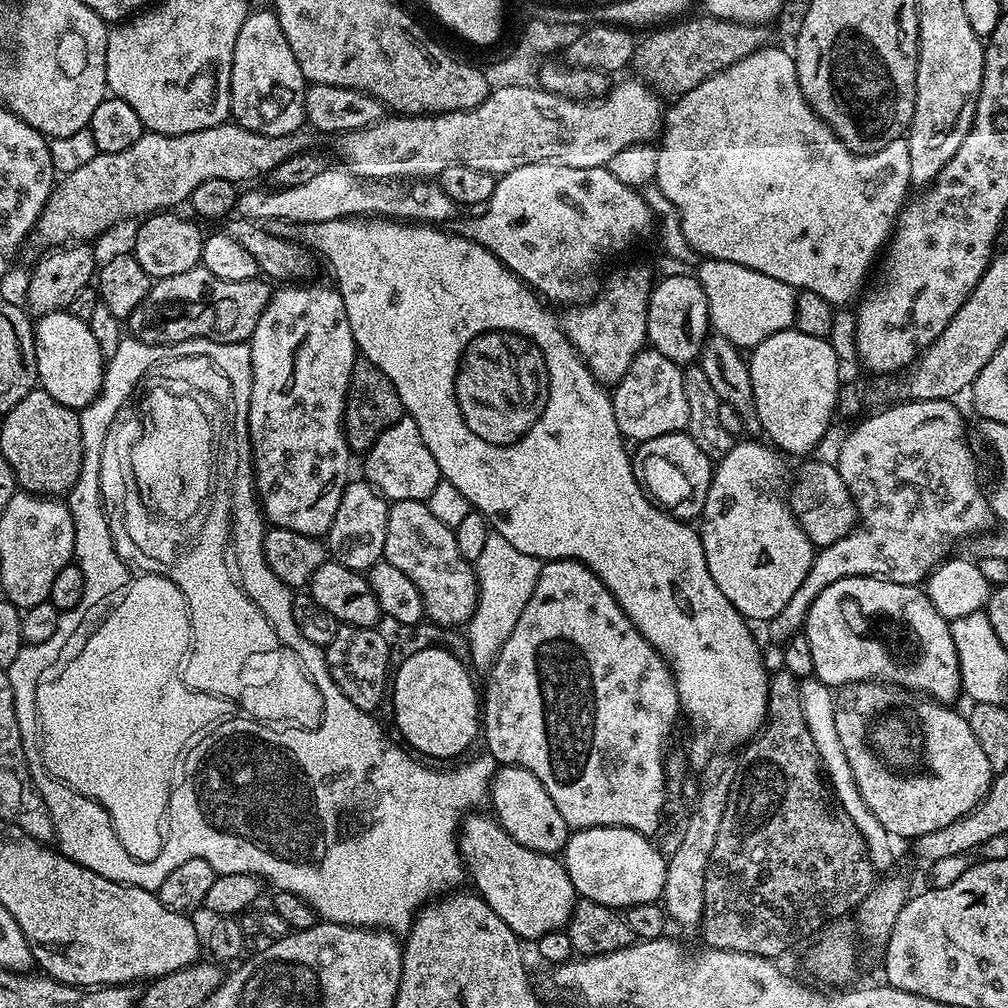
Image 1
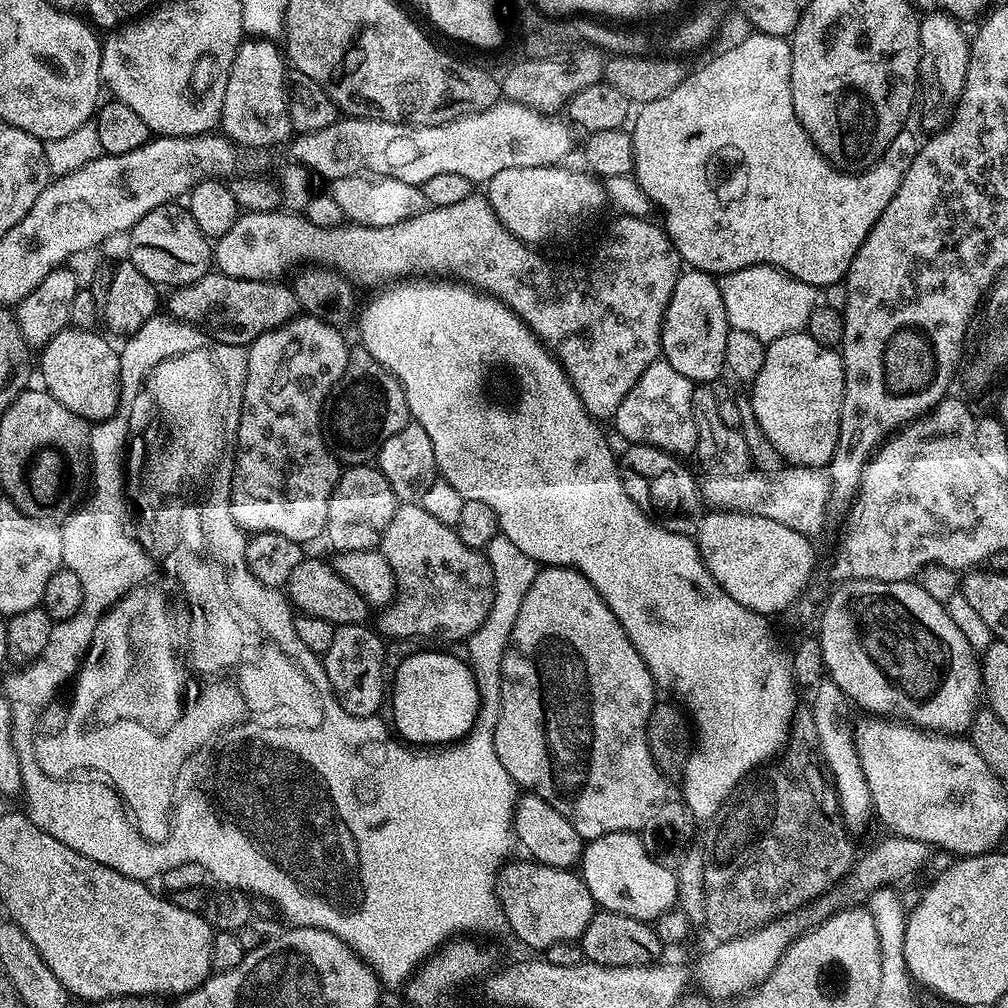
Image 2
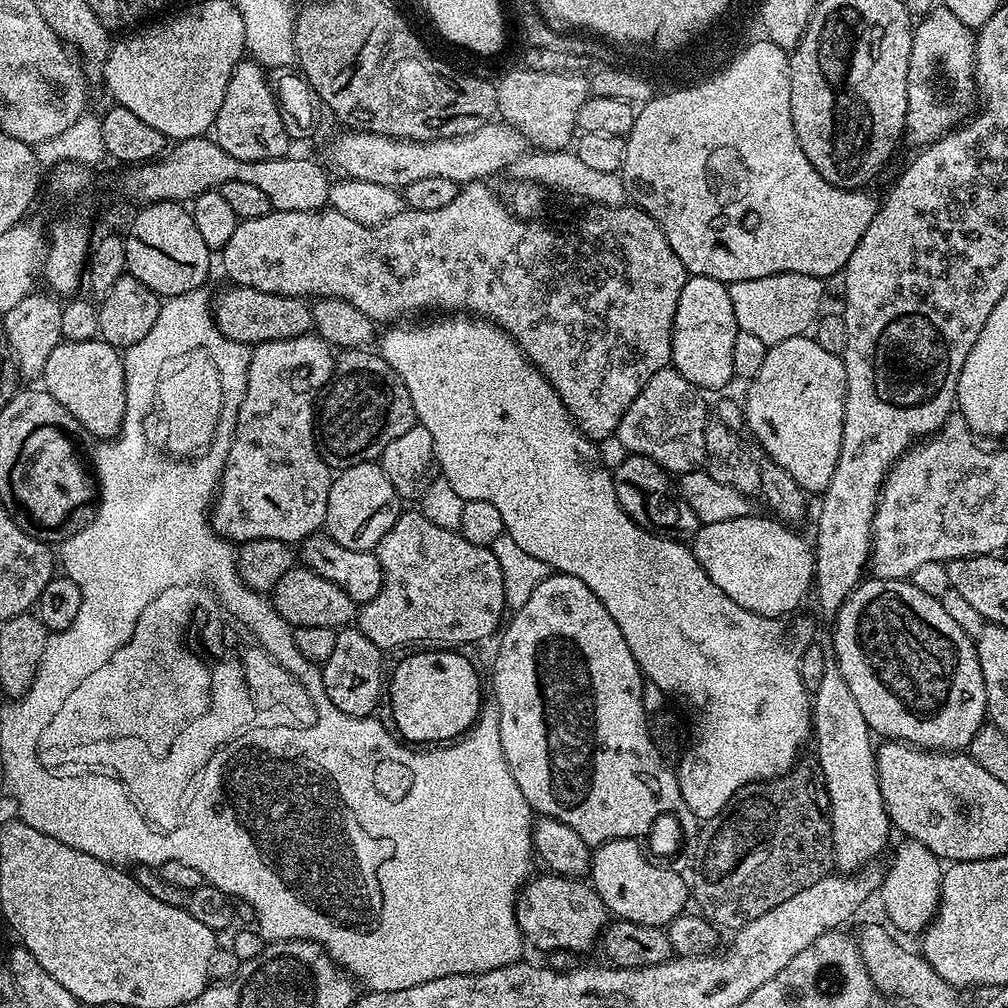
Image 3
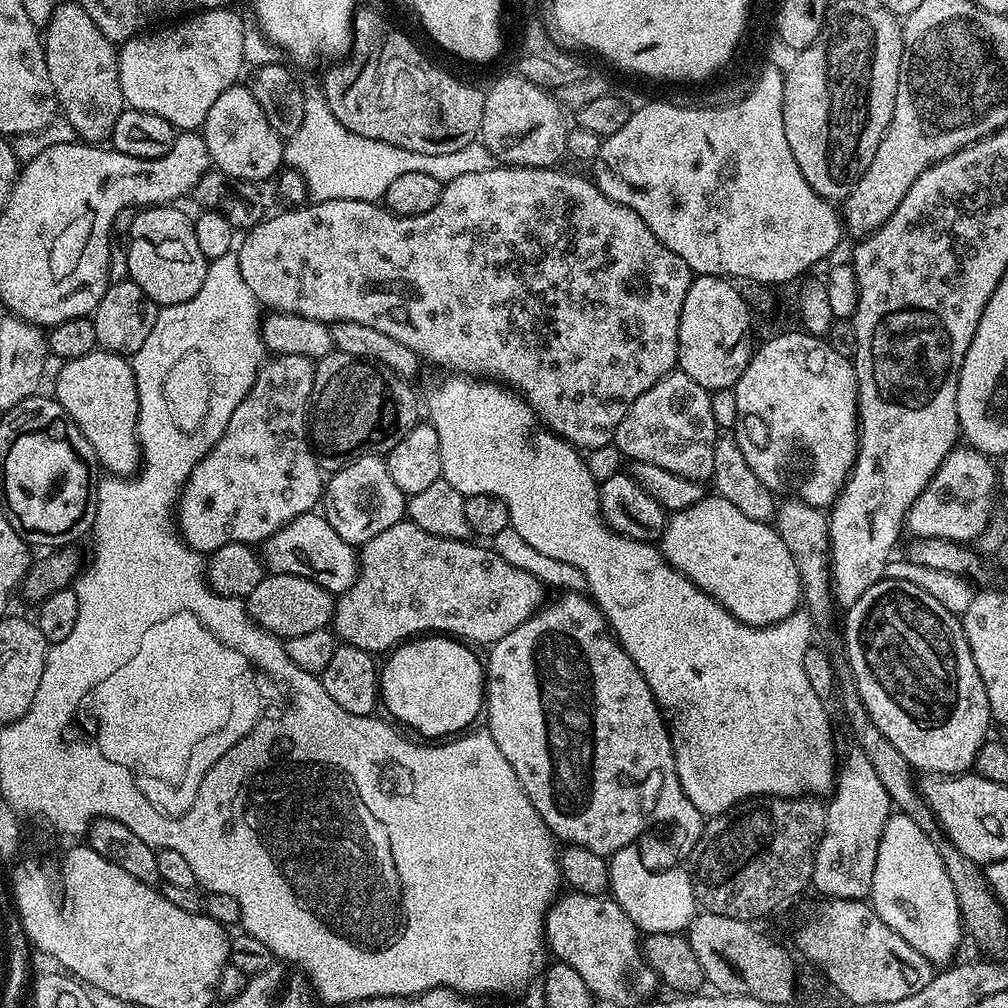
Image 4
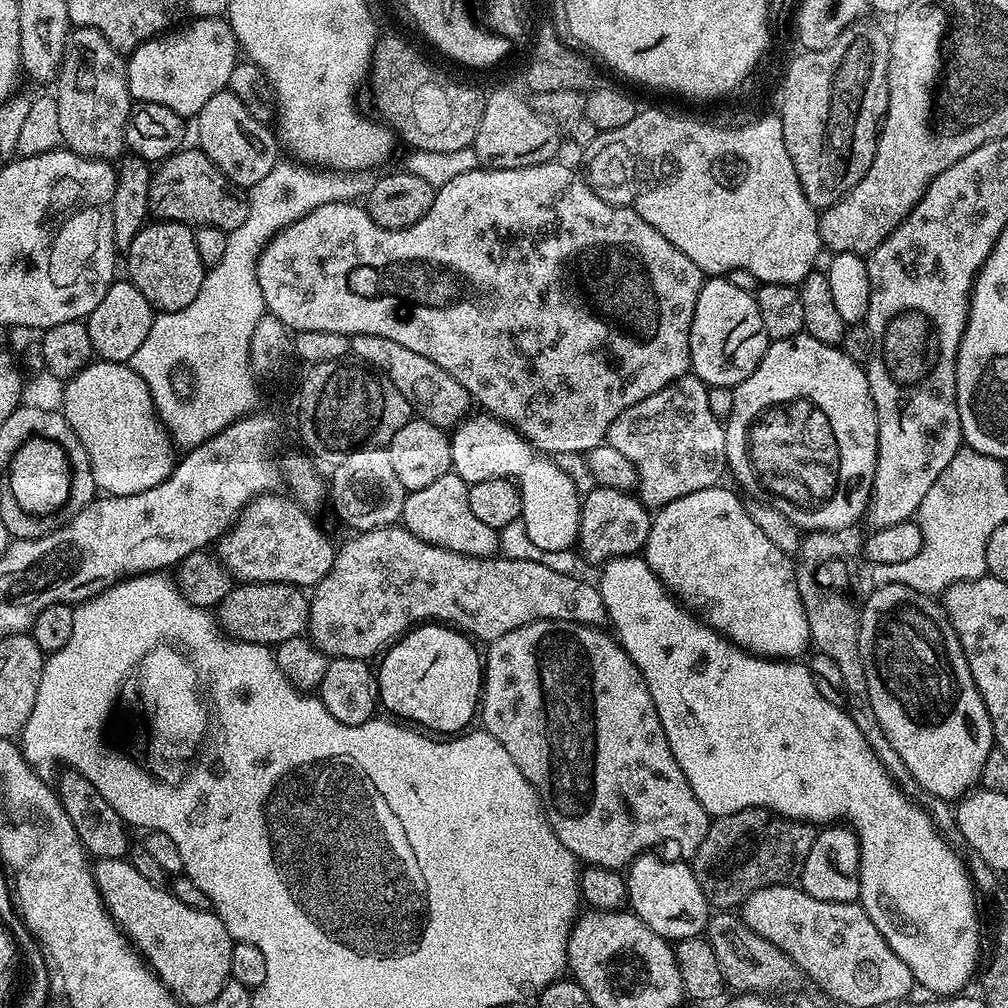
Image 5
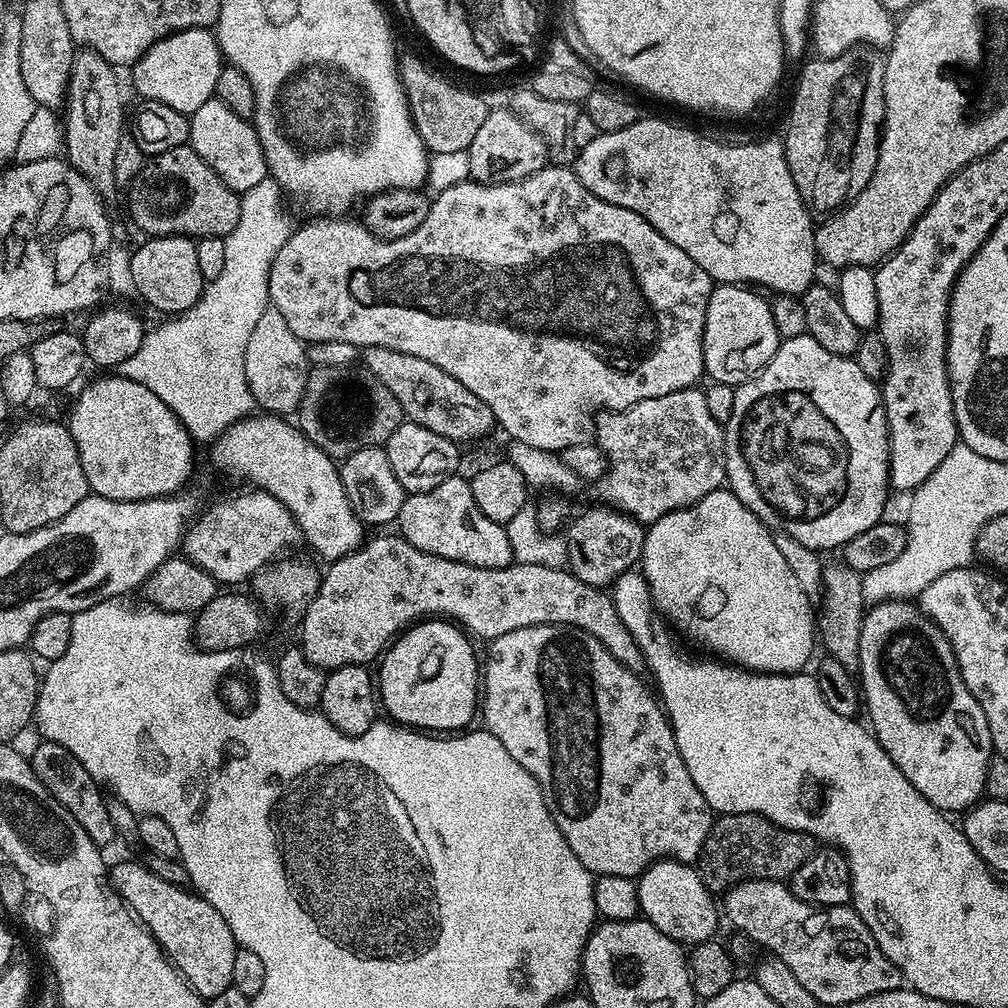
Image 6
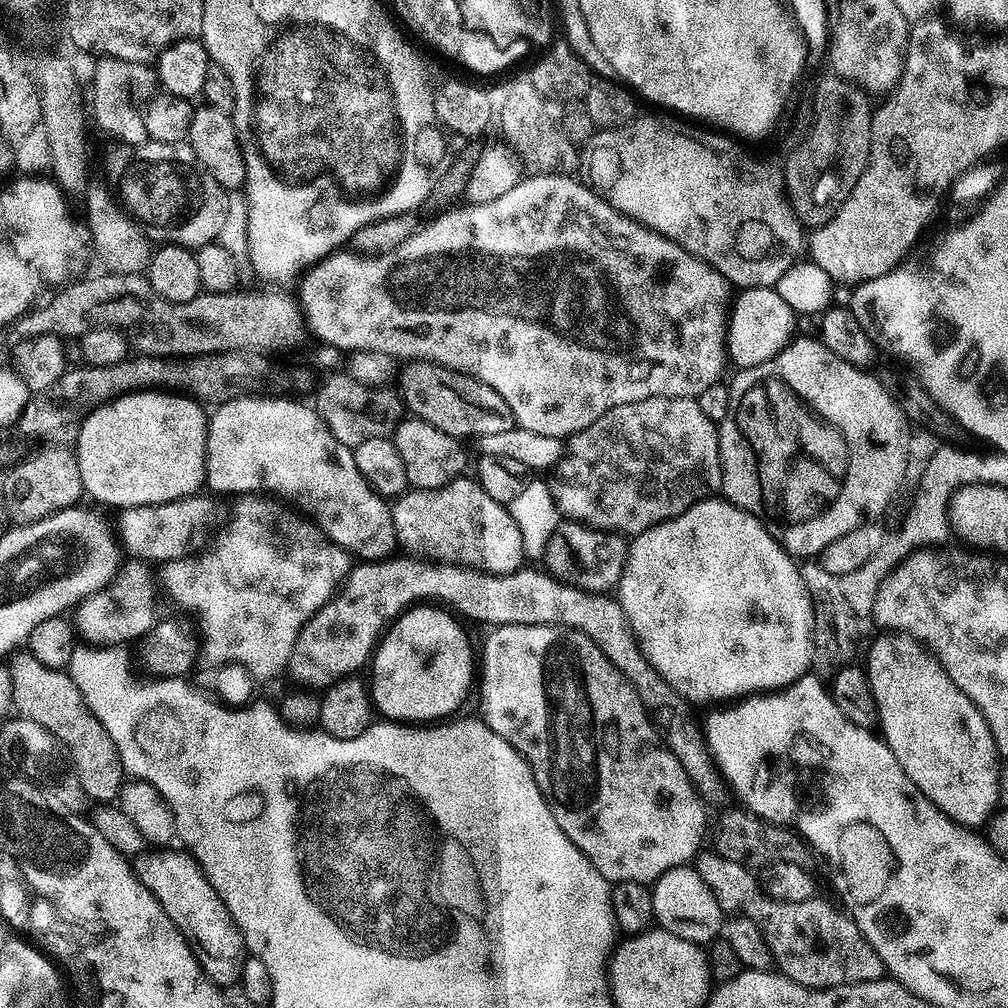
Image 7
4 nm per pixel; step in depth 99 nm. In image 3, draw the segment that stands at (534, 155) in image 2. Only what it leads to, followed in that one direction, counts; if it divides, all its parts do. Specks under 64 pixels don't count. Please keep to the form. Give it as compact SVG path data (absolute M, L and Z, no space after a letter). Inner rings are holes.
M489 122L477 132L449 140L396 140L393 136L355 130L344 130L341 133L341 136L333 138L328 148L327 163L332 163L345 177L369 180L397 190L403 190L418 178L435 176L450 178L460 186L480 182L488 178L484 176L492 176L503 168L505 171L506 162L515 160L526 148L524 135L503 122Z

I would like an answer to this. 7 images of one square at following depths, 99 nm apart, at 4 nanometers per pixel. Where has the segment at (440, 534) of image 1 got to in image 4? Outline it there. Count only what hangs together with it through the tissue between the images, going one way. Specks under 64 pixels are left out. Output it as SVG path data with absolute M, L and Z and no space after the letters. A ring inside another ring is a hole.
M407 518L398 521L394 526L390 526L390 530L382 530L382 534L374 534L374 538L370 538L370 542L366 542L359 549L358 571L354 586L350 586L350 590L339 593L336 600L336 612L332 616L331 627L337 637L345 644L358 646L358 650L381 654L380 652L385 651L384 653L387 653L401 642L407 641L409 638L419 637L421 634L447 634L453 638L463 638L473 645L491 646L502 638L506 638L506 634L510 634L510 630L518 630L518 626L522 626L522 622L529 620L533 612L539 612L545 603L544 591L546 591L546 585L534 574L530 574L518 566L510 566L510 562L502 559L501 556L492 551L491 547L484 545L483 548L480 544L472 543L468 540L451 540L434 534L426 534L426 530L422 530L422 526L418 526L413 520Z

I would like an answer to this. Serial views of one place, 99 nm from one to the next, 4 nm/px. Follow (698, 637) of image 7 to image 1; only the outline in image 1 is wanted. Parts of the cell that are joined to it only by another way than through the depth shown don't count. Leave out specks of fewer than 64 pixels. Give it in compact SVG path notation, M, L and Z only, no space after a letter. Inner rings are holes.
M756 438L748 439L752 440L741 439L739 442L733 443L731 450L715 465L710 490L706 494L704 514L698 524L698 531L702 542L702 550L706 554L706 566L710 570L710 578L714 578L714 582L718 582L718 590L722 590L722 594L726 594L726 598L730 598L733 606L749 621L761 620L761 622L767 622L776 617L778 610L782 610L782 606L786 606L786 602L790 602L794 590L798 590L798 586L802 586L802 578L806 578L806 574L812 565L814 545L802 526L796 521L796 515L793 514L789 501L786 499L786 489L790 484L789 477L784 477L788 472L788 464L784 461L787 459L771 443L763 442L764 444L759 444Z

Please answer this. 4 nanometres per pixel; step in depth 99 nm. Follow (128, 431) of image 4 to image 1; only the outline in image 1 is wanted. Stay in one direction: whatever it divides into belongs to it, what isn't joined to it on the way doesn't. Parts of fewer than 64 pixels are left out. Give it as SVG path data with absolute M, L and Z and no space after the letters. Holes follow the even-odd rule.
M70 310L48 312L34 324L36 351L36 378L39 387L62 406L83 410L104 385L106 359L98 341L91 333L89 321L78 318Z

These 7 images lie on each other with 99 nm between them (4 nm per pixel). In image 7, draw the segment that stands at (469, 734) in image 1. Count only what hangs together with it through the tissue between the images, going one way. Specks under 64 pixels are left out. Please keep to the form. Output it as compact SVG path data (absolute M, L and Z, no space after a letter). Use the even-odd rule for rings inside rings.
M413 606L392 621L370 661L372 702L375 711L384 715L381 717L392 722L440 722L459 713L456 711L474 688L474 652L472 656L472 644L463 626L451 611L440 606Z

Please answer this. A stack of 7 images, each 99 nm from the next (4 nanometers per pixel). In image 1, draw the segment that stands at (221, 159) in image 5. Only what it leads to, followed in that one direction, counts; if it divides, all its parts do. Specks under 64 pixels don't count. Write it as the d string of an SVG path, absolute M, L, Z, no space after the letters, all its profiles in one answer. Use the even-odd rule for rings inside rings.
M249 11L242 22L242 30L238 30L238 42L234 42L234 58L230 74L230 98L232 99L231 119L246 130L263 136L288 136L292 132L301 131L304 119L304 90L306 81L298 62L294 58L294 50L290 50L290 42L286 42L286 34L282 34L282 26L278 22L275 11Z

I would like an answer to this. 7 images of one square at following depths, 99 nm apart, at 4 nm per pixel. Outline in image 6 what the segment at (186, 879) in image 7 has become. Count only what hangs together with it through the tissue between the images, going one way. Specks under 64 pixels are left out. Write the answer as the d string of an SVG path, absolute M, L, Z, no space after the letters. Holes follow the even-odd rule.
M139 859L113 863L110 879L112 888L133 916L159 942L165 956L171 959L199 996L209 1001L222 994L222 990L232 987L234 954L238 945L234 934L230 934L230 926L226 926L226 918L222 918L210 902L196 895L195 891L171 884L166 878L154 874Z

